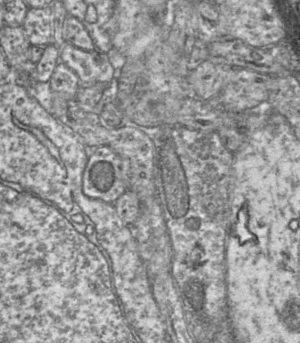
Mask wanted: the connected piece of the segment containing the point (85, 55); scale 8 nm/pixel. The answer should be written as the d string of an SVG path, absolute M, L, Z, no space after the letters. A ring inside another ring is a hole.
M65 42L60 48L60 61L77 75L80 86L109 87L116 77L108 54L96 49L86 51Z

